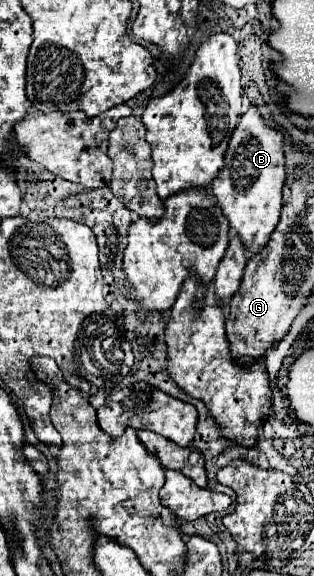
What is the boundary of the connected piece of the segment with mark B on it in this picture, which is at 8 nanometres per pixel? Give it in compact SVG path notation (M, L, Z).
M249 106L247 114L241 116L227 154L221 176L213 182L211 192L219 202L221 212L229 220L229 228L235 230L241 244L249 254L257 254L275 230L283 206L283 184L285 184L285 158L283 158L283 134L275 128L265 126L259 110Z

